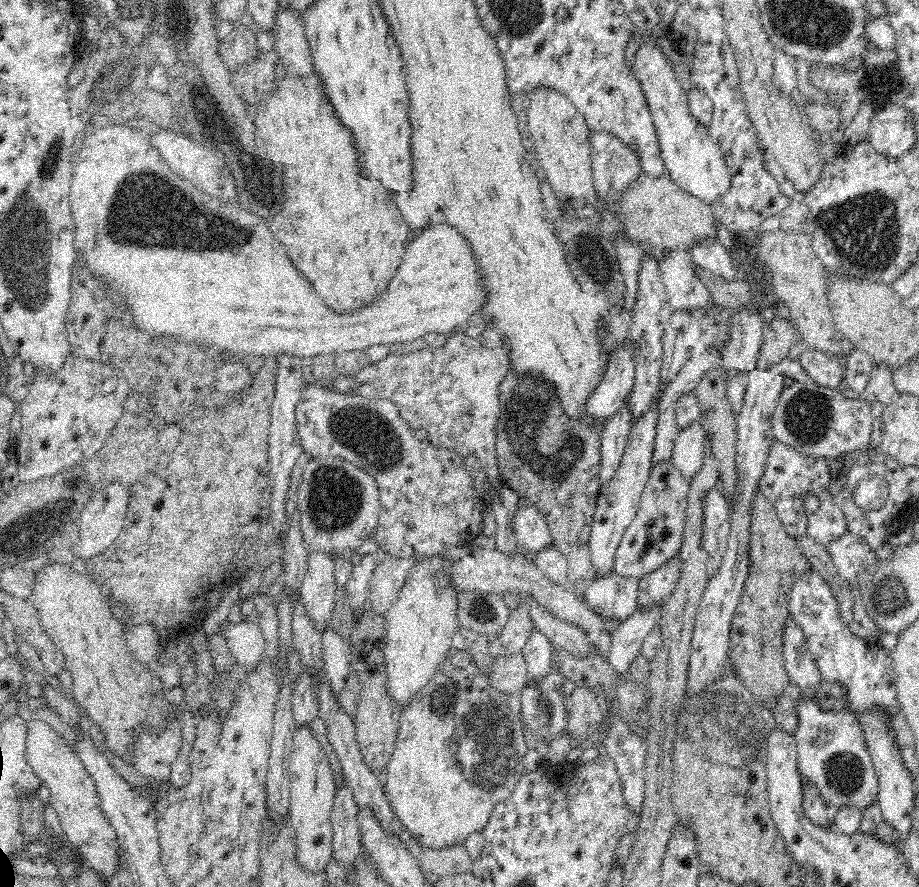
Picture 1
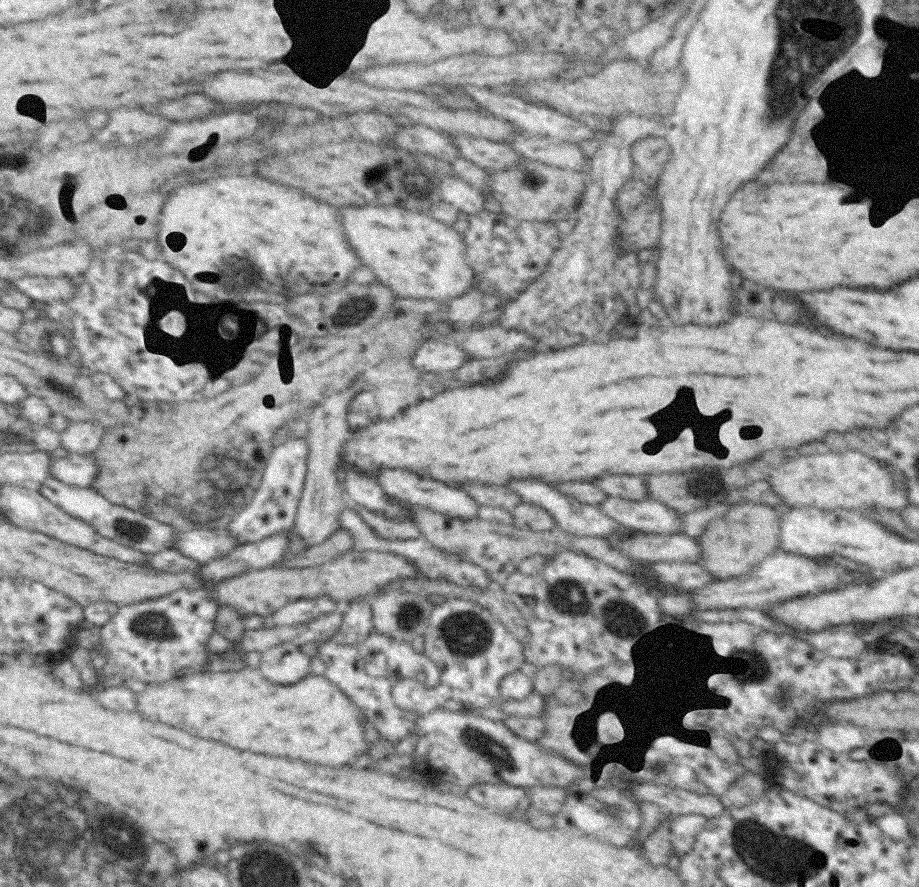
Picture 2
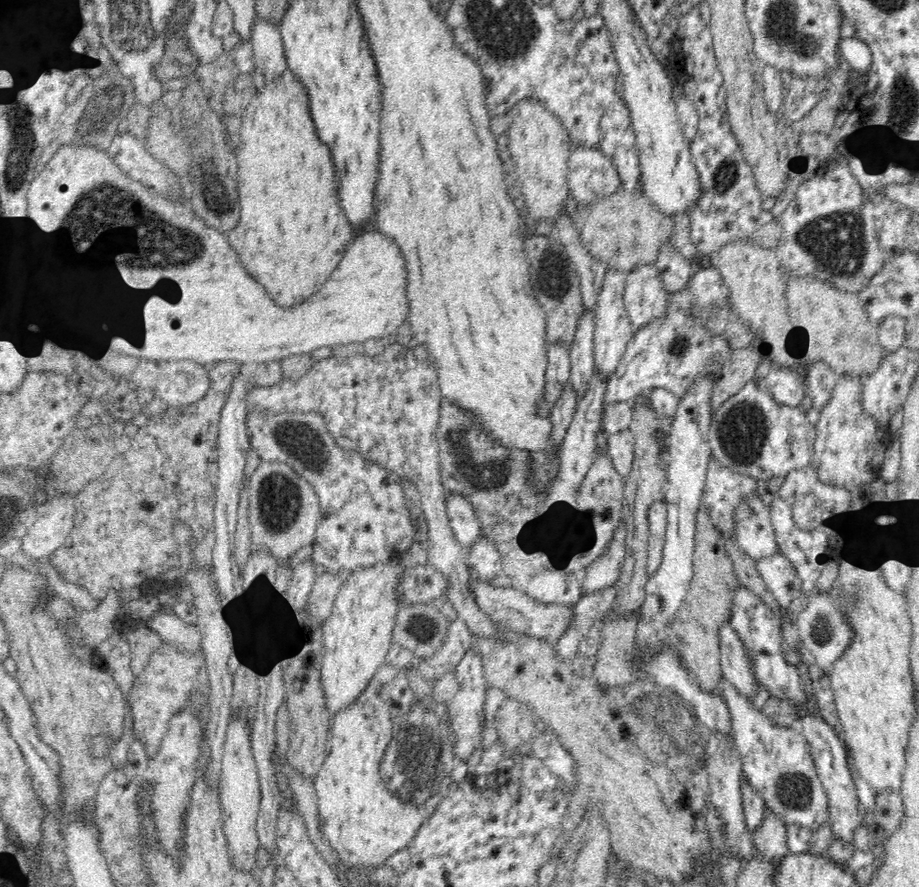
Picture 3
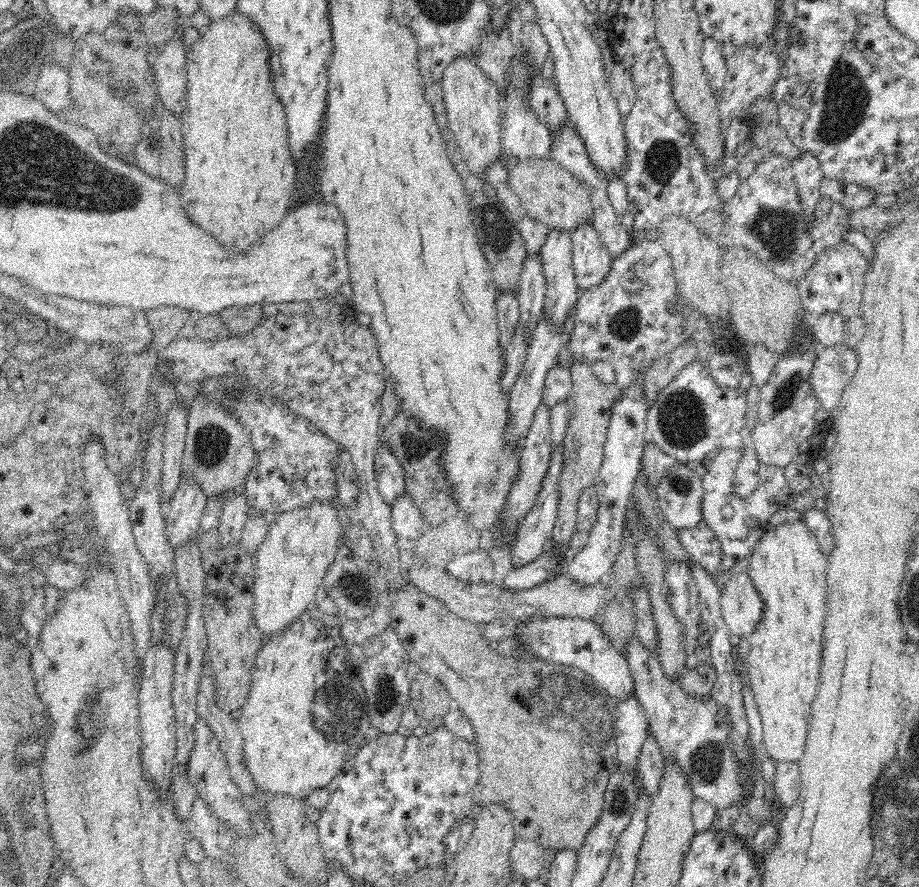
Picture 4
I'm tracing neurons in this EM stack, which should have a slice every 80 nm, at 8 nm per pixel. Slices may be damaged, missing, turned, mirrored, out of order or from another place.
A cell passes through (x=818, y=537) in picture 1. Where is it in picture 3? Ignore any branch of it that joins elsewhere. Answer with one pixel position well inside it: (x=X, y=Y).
(x=755, y=531)

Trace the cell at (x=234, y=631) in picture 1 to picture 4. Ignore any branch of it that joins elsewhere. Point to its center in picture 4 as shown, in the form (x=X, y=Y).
(x=62, y=575)

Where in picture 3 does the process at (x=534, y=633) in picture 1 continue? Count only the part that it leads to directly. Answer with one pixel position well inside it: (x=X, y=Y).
(x=466, y=709)

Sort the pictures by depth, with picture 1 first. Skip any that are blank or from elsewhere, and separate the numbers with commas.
1, 3, 4, 2

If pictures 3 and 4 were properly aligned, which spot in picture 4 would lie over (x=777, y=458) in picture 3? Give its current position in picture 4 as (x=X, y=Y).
(x=714, y=437)

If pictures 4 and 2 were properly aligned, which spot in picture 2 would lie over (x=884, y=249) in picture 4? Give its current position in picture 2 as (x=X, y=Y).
(x=620, y=867)

